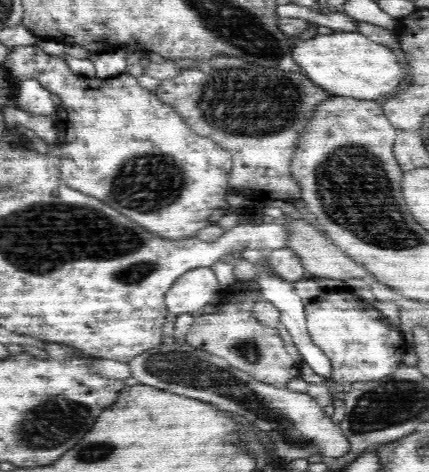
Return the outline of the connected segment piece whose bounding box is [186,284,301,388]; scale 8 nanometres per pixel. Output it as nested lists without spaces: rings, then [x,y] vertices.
[[[241,284],[222,290],[222,306],[218,312],[191,318],[186,341],[193,347],[219,356],[234,368],[247,372],[260,382],[270,383],[276,388],[288,388],[288,382],[301,375],[301,365],[290,357],[279,336],[278,330],[260,324],[252,314],[257,300]]]

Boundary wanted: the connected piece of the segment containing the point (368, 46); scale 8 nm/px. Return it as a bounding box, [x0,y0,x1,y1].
[292,31,407,100]

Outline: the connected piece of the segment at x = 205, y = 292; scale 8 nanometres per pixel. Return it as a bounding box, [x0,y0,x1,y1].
[165,267,220,314]

